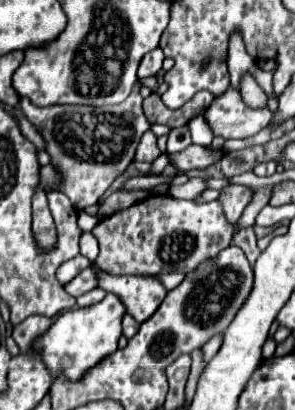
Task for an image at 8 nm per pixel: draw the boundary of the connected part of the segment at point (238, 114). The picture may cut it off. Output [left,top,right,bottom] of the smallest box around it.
[206,88,272,138]

